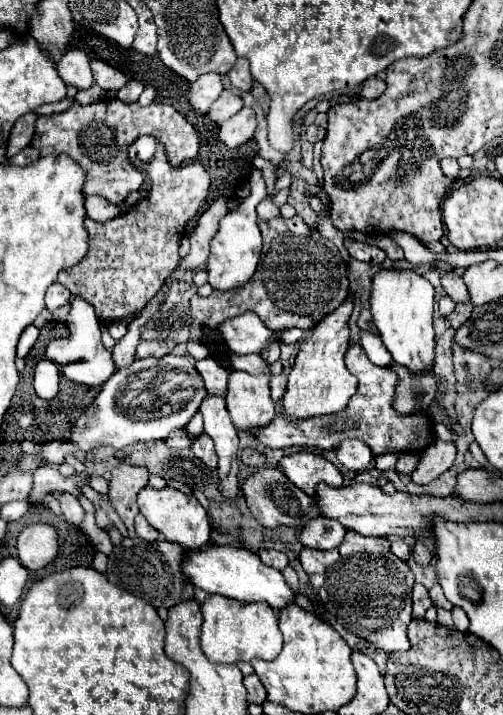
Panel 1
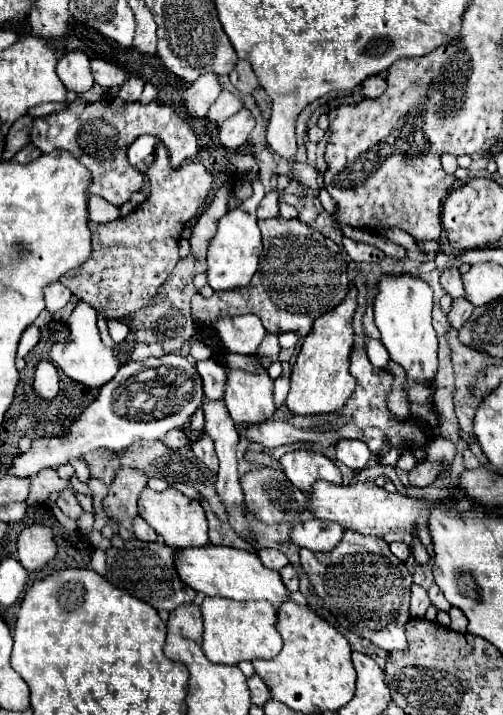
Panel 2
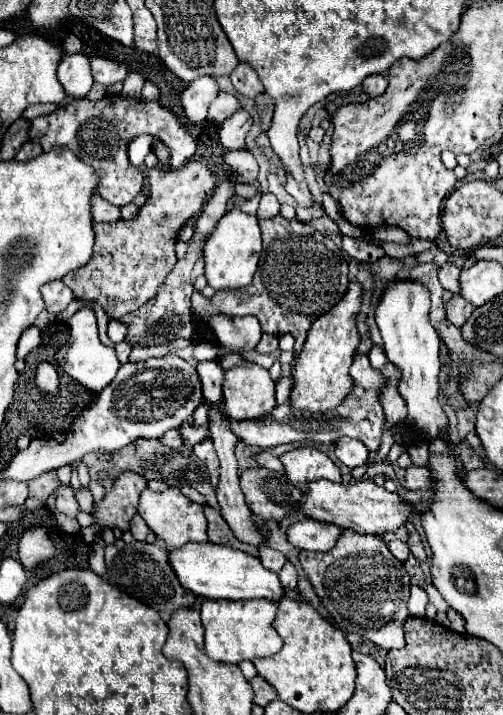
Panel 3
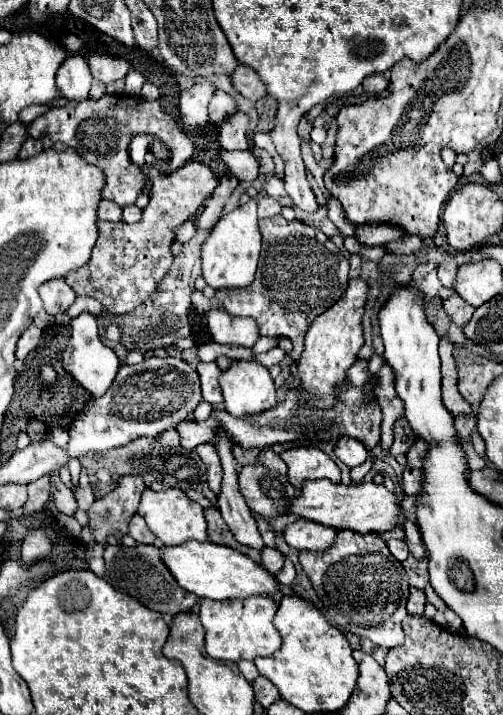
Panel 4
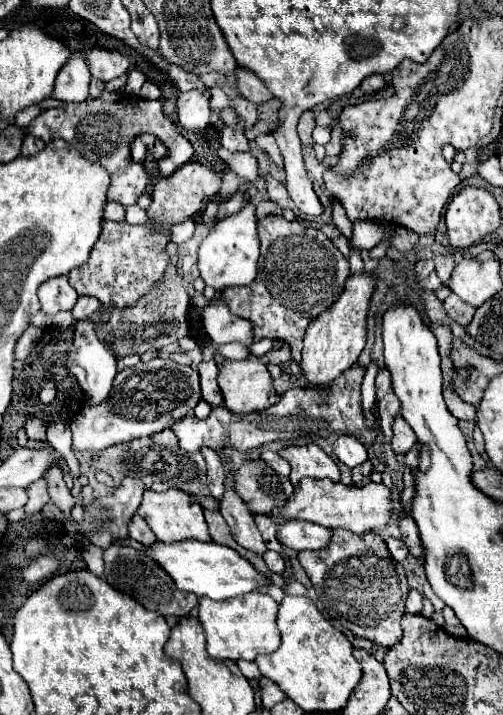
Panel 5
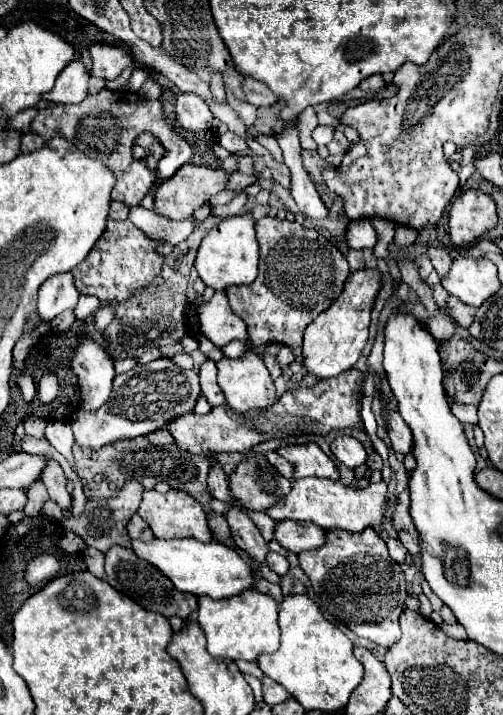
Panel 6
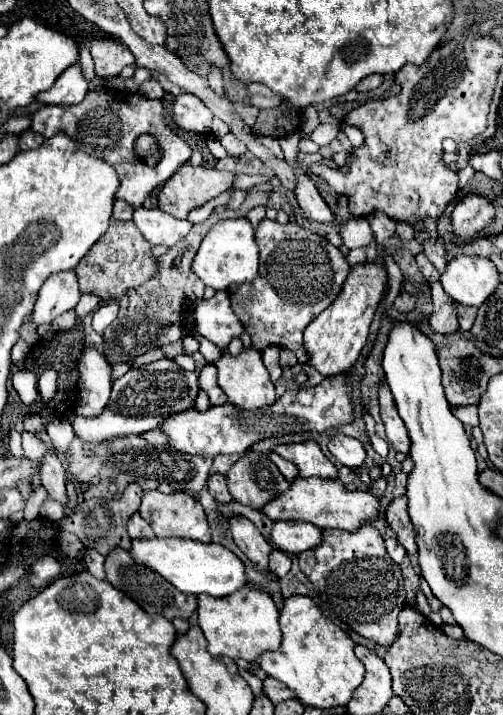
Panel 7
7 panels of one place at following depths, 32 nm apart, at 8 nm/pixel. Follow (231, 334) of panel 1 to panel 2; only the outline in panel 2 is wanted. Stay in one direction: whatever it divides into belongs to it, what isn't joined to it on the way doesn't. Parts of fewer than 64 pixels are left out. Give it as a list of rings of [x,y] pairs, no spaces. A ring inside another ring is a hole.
[[[244,314],[236,318],[220,318],[214,322],[214,330],[222,344],[230,352],[252,354],[258,350],[260,342],[268,334],[254,314]]]

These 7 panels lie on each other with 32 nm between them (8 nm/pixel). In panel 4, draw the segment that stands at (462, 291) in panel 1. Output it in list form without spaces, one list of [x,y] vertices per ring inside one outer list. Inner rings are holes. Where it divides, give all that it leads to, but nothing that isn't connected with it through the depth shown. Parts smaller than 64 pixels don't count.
[[[446,256],[440,264],[438,264],[438,278],[440,278],[440,282],[442,282],[442,286],[446,286],[446,288],[452,288],[452,282],[454,282],[454,278],[456,278],[456,268],[458,268],[458,264],[456,264],[456,260],[452,258],[452,256]]]

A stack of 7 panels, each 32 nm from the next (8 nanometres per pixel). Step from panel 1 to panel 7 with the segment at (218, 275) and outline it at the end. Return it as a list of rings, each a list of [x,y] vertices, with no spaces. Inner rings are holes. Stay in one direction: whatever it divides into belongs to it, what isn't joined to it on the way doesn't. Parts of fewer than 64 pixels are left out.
[[[246,218],[220,220],[204,236],[194,262],[192,272],[210,288],[226,290],[230,284],[252,282],[258,274],[258,248],[254,242],[254,230]]]

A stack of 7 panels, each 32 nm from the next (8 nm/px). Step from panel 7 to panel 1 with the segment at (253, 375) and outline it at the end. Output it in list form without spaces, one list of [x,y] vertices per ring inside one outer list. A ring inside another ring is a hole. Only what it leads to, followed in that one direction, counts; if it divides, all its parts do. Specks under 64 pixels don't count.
[[[232,370],[226,388],[226,408],[238,430],[254,430],[270,424],[276,402],[270,396],[270,378]]]

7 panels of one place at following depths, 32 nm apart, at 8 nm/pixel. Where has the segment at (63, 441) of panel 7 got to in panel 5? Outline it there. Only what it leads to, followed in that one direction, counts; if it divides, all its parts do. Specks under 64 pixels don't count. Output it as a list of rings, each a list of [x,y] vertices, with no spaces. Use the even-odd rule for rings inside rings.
[[[53,422],[48,424],[46,440],[61,454],[63,454],[70,474],[73,477],[80,476],[80,465],[71,451],[72,433],[68,424]]]

